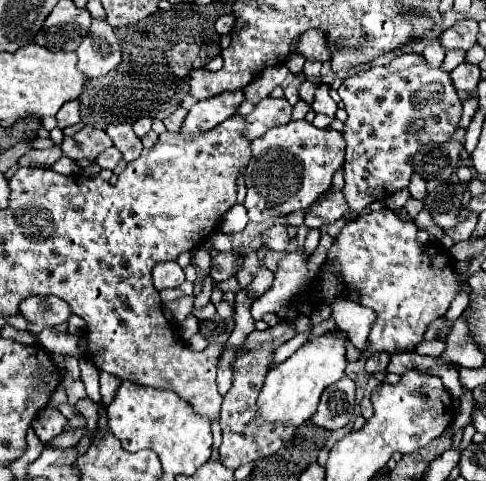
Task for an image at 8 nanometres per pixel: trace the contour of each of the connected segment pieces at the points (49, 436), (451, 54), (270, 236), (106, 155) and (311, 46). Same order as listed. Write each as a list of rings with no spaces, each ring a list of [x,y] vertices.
[[[45,406],[37,418],[31,422],[31,428],[35,430],[37,438],[43,442],[43,444],[49,444],[55,436],[59,436],[63,430],[65,430],[65,416],[53,408],[53,406]]]
[[[459,49],[450,50],[446,52],[444,61],[441,65],[443,70],[447,72],[451,72],[459,64],[464,62],[465,55],[466,55],[466,52]]]
[[[275,224],[267,232],[263,232],[263,244],[269,246],[271,250],[275,250],[275,252],[285,252],[287,244],[289,244],[289,236],[287,236],[285,226]]]
[[[107,148],[105,152],[101,152],[99,156],[97,156],[97,164],[101,166],[101,168],[107,168],[107,170],[113,170],[115,166],[117,166],[117,162],[121,160],[121,156],[119,156],[119,150],[117,148]]]
[[[307,30],[299,36],[295,52],[301,54],[305,60],[319,60],[319,62],[329,60],[327,42],[323,42],[321,32],[315,32],[315,30]]]

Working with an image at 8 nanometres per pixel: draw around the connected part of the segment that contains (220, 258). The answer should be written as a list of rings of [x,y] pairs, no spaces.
[[[217,252],[217,254],[213,256],[209,274],[211,274],[211,278],[213,278],[215,282],[223,282],[223,280],[227,280],[229,276],[235,274],[235,262],[231,262],[231,258],[235,258],[233,254],[235,254],[235,252],[231,252],[231,254],[221,254],[221,252]]]

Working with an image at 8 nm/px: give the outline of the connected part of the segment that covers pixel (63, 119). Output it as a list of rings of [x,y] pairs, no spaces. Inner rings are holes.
[[[75,100],[75,102],[63,104],[55,118],[57,118],[57,128],[61,128],[61,130],[71,126],[71,124],[77,124],[81,120],[81,116],[79,116],[79,102]]]

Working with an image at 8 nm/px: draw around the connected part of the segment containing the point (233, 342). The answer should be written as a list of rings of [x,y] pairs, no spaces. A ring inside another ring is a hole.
[[[239,290],[237,306],[235,306],[235,328],[233,328],[227,344],[231,348],[239,348],[253,330],[255,330],[255,320],[251,318],[251,312],[247,306],[247,294],[245,294],[245,290]]]

